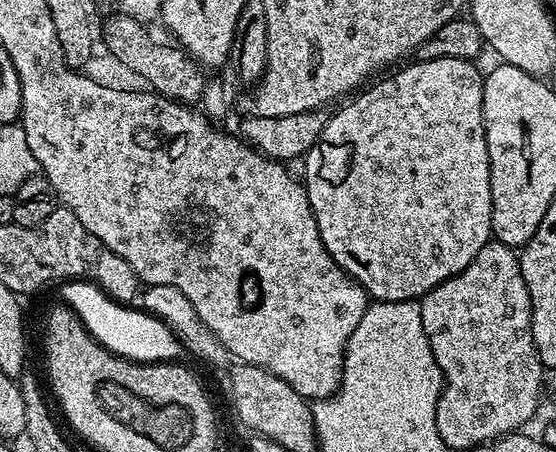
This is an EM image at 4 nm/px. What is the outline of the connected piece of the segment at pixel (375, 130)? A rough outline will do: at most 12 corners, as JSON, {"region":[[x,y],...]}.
{"region":[[415,59],[328,116],[305,188],[377,301],[493,237],[485,78]]}

